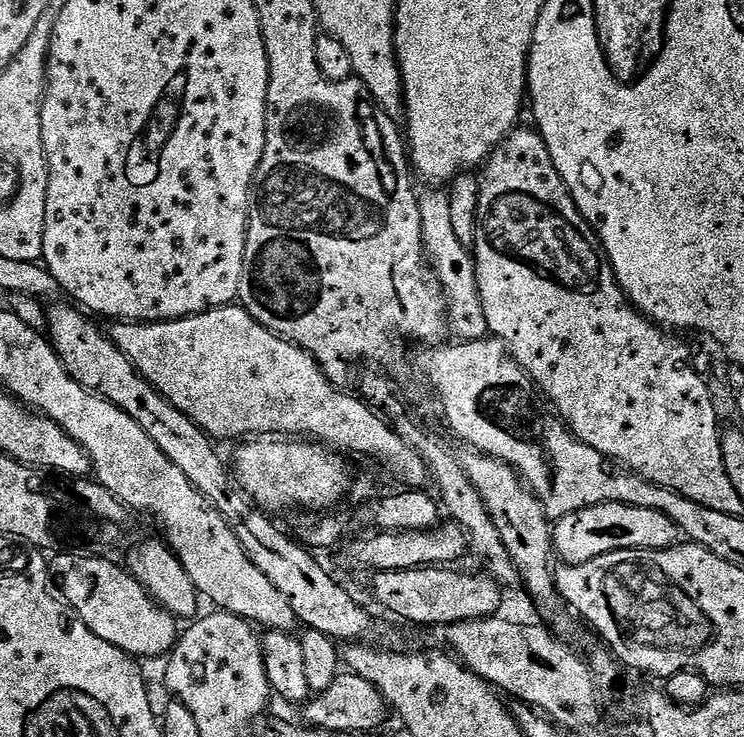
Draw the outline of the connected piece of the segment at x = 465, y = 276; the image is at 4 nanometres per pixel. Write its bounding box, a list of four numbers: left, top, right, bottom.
[416,186,489,341]

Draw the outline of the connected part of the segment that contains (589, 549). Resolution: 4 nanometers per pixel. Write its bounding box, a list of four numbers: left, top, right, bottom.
[552,504,682,564]

